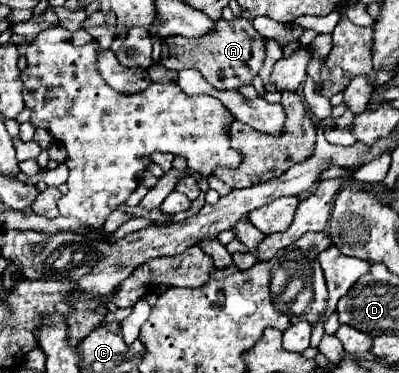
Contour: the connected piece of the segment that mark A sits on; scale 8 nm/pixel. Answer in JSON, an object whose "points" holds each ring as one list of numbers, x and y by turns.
{"points":[[235,17,231,21,219,19,213,21,215,31,207,31,199,39,187,39,180,35,171,35,163,41,161,63,167,69,197,69,207,83,217,89,239,89,243,83,251,83,253,77,263,67,265,57,265,37,253,27,245,17]]}

